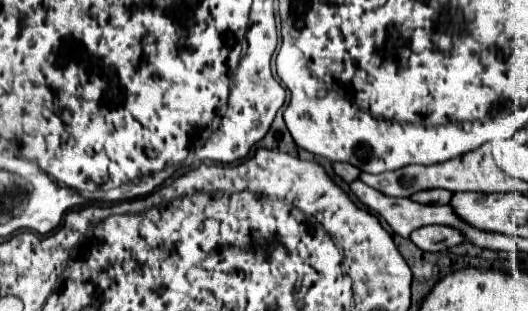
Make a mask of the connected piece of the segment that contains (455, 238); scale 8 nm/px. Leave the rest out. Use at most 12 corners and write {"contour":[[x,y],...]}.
{"contour":[[446,225],[416,229],[410,239],[424,251],[446,251],[464,241]]}

